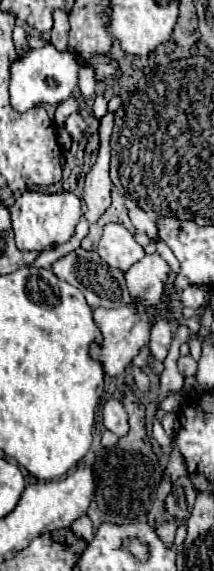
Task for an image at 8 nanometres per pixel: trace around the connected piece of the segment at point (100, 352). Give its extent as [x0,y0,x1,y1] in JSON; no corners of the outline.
[91,301,173,375]

